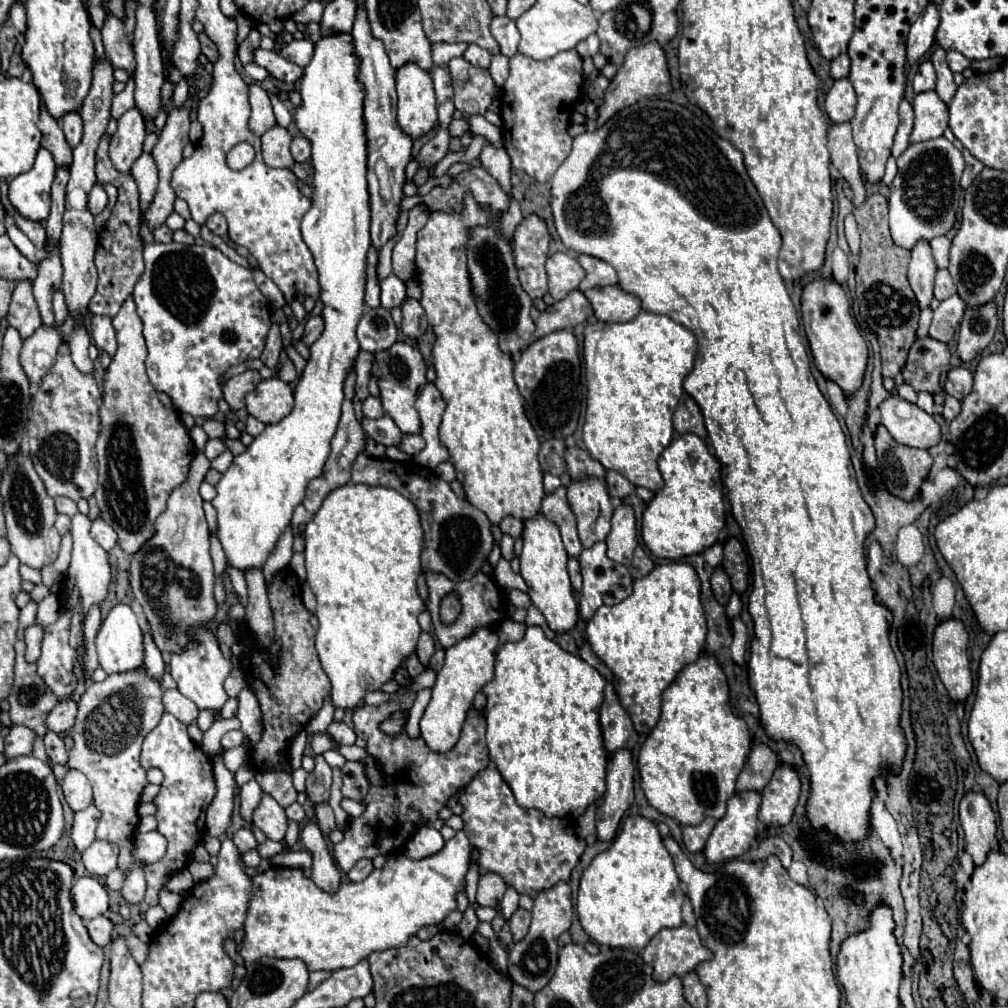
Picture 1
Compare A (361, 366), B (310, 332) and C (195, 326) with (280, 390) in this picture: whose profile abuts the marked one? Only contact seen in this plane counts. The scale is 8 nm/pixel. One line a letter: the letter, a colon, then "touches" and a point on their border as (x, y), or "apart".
A: apart
B: apart
C: apart

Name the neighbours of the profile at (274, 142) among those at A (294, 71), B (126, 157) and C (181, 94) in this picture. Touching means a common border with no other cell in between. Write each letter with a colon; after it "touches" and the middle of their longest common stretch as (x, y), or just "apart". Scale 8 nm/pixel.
A: apart
B: apart
C: apart

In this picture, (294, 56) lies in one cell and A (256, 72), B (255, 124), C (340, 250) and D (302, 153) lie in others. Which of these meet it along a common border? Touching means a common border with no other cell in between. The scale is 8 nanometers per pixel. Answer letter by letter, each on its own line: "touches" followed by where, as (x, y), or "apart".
A: apart
B: apart
C: touches (311, 58)
D: apart

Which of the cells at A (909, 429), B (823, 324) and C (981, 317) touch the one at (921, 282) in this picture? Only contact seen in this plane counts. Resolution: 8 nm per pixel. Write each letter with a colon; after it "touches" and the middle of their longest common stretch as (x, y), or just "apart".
A: apart
B: apart
C: apart

